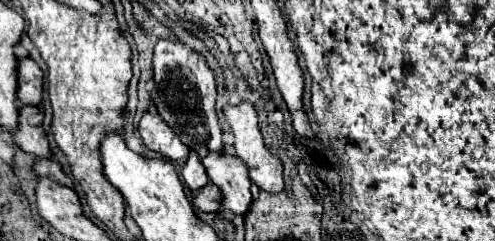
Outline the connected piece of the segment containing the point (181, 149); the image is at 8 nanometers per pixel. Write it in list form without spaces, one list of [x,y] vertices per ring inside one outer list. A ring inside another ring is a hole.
[[[145,112],[139,122],[139,134],[149,150],[167,160],[183,162],[189,156],[189,148],[177,138],[177,134],[163,122],[159,114]]]

